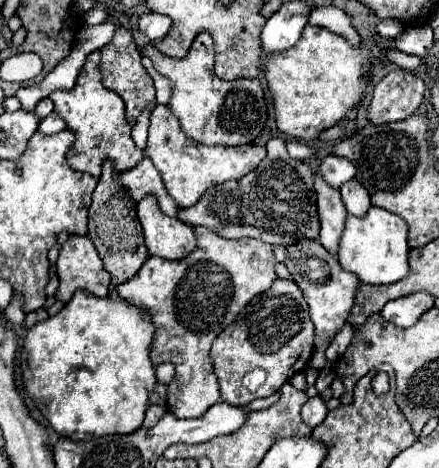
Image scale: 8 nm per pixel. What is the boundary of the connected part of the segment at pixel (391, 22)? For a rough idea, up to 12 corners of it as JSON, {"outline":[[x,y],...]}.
{"outline":[[396,19],[381,20],[376,32],[383,38],[395,38],[405,29]]}

